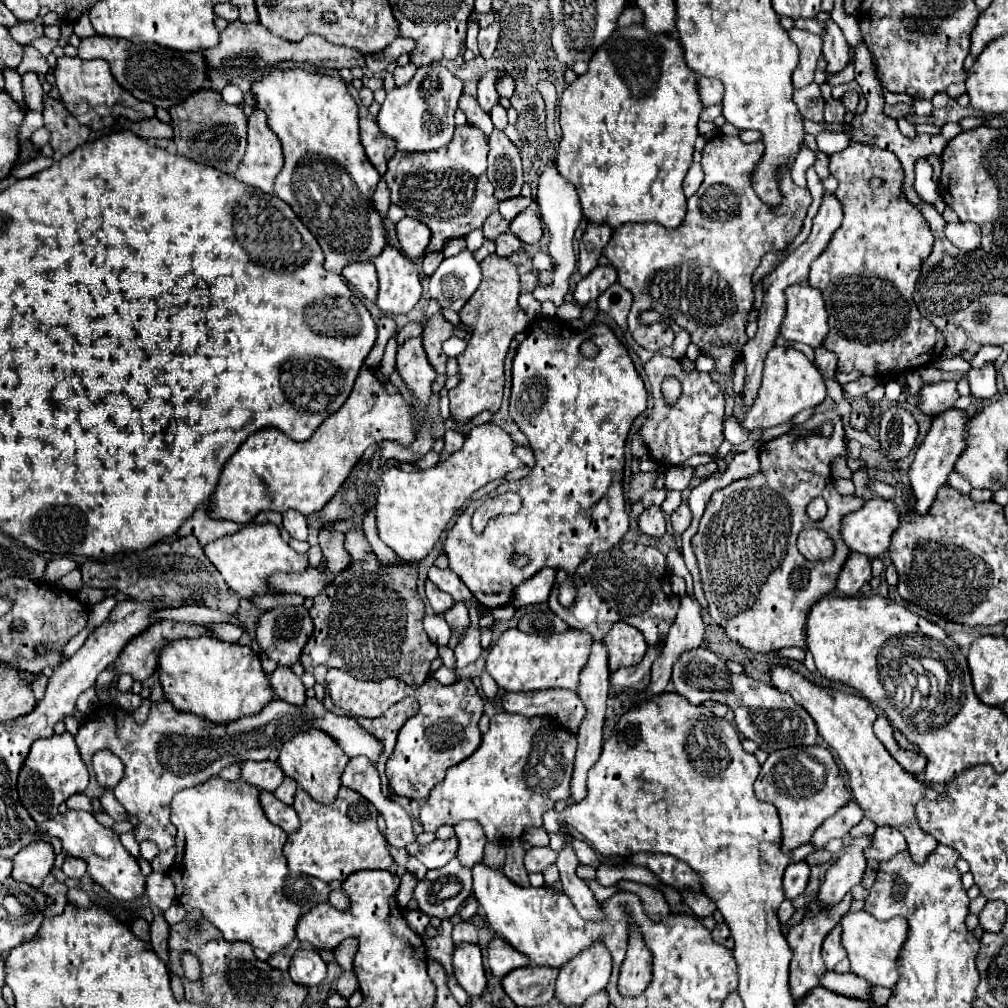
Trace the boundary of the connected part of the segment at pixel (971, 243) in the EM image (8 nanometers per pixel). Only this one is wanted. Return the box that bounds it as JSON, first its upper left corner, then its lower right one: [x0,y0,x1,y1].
[945,222,981,252]

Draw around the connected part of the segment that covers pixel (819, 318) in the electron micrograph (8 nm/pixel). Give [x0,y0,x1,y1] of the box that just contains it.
[779,284,827,348]

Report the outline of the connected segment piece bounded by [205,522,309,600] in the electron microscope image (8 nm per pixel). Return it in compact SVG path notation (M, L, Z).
M271 522L265 524L247 524L235 534L227 534L217 538L205 546L205 554L211 564L221 572L231 590L235 590L241 598L253 598L271 594L269 578L275 572L303 572L309 566L309 554L297 554L289 544L281 538L279 528Z

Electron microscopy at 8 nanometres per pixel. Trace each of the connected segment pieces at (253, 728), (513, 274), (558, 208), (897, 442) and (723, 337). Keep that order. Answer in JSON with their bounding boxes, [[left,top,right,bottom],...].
[[75,698,379,852],[449,254,529,422],[533,164,583,306],[879,406,917,462],[605,134,811,376]]

